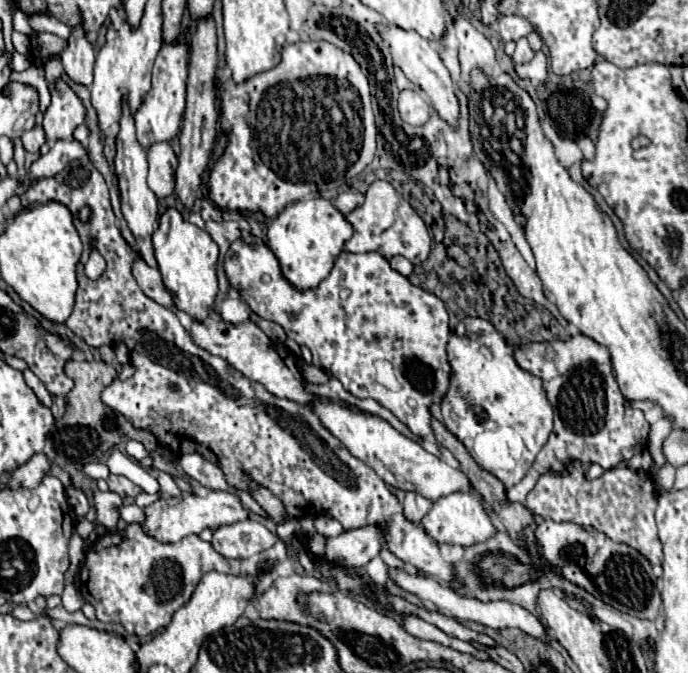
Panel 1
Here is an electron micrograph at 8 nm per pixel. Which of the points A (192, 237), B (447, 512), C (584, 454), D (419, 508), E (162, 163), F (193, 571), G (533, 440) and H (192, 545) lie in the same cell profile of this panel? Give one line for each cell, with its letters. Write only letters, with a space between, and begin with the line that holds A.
A
B
C
D
E
F H
G

